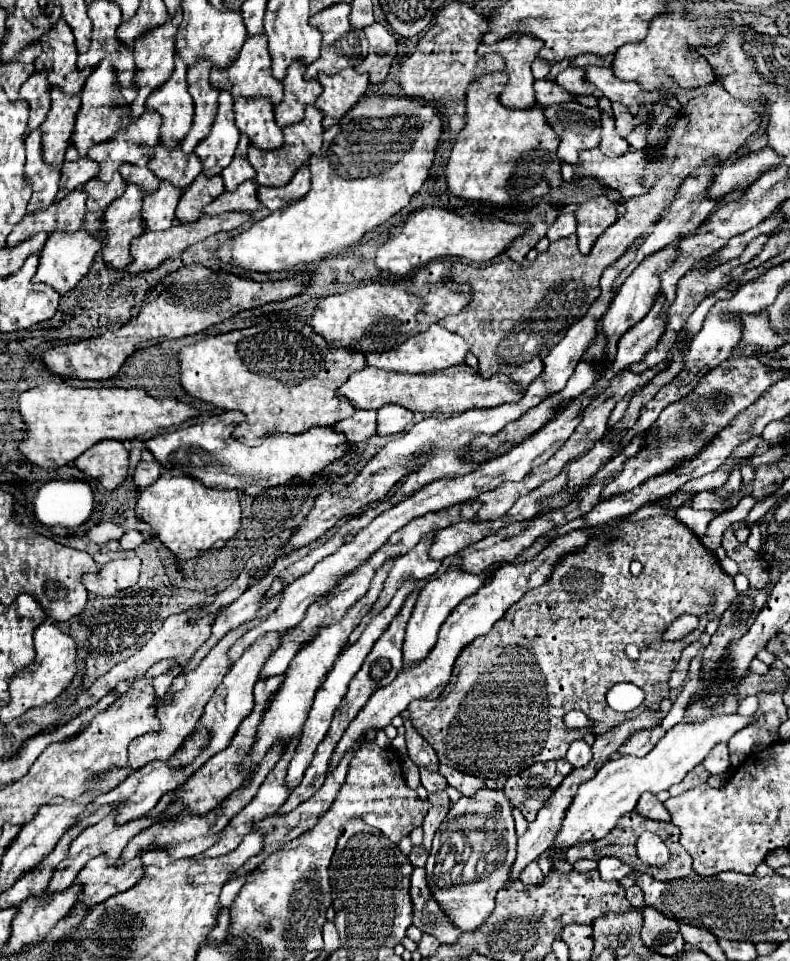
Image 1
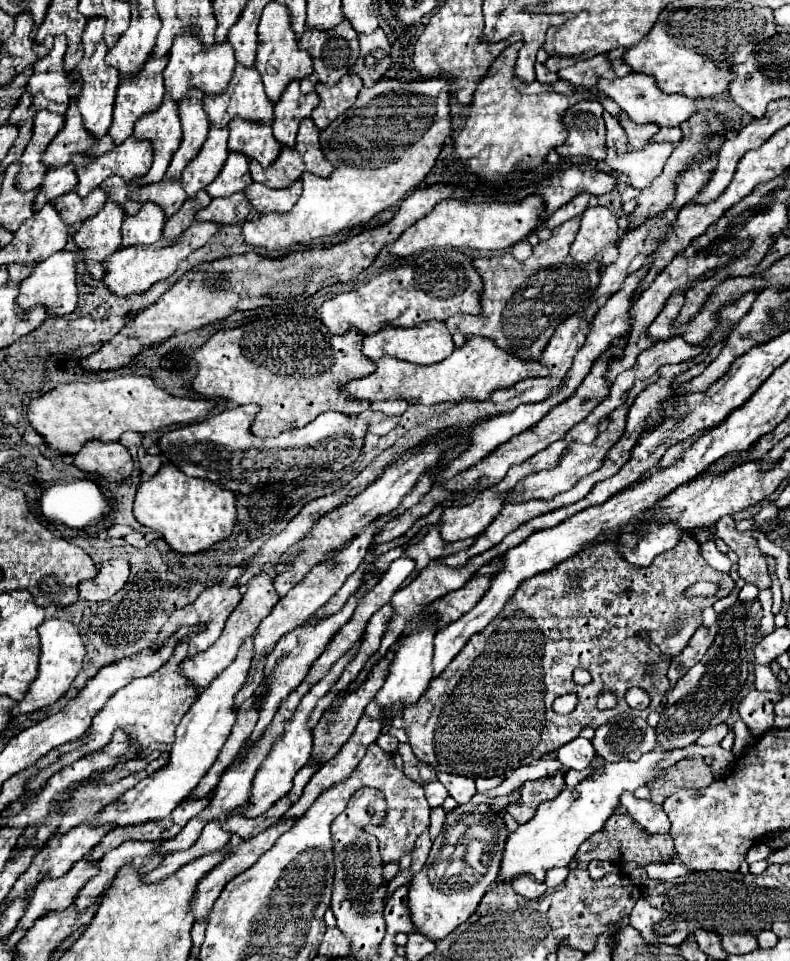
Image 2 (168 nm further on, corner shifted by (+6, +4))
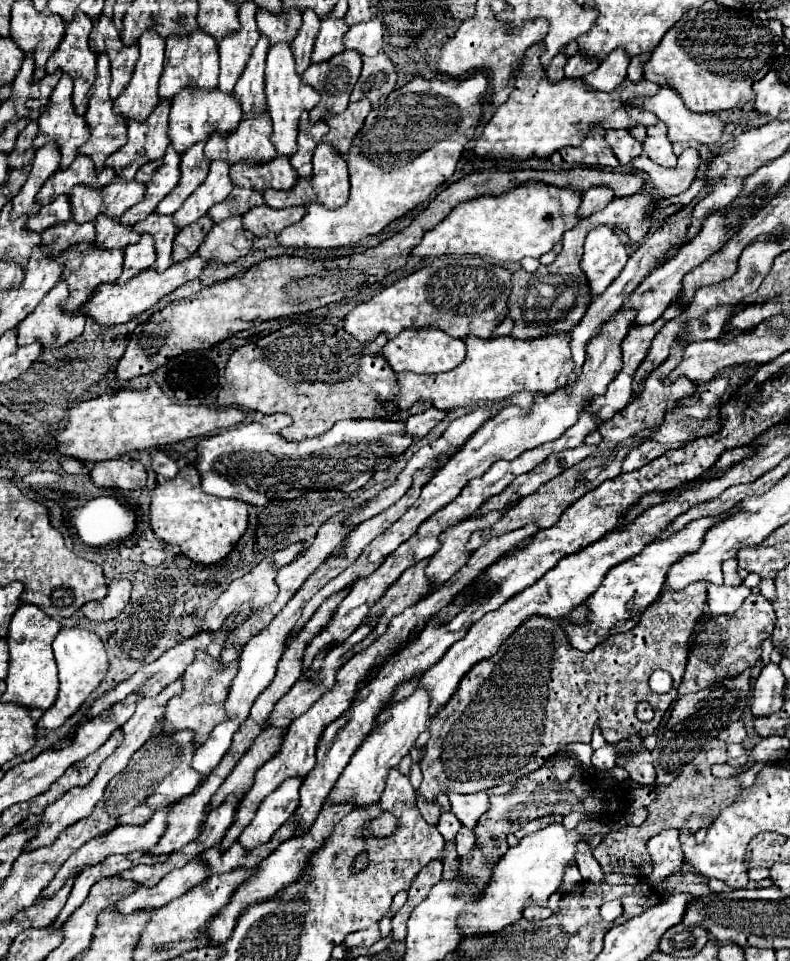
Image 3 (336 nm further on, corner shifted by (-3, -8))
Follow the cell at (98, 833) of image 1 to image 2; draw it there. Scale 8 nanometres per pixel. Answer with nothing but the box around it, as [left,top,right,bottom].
[18,858,98,932]

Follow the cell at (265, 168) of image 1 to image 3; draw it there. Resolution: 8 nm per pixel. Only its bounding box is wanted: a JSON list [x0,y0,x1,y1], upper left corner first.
[263,142,349,208]

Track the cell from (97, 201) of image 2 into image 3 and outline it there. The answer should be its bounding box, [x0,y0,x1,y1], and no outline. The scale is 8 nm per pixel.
[41,220,95,252]

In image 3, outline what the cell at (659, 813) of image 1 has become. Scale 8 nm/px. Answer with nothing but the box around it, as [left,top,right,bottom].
[645,830,683,886]

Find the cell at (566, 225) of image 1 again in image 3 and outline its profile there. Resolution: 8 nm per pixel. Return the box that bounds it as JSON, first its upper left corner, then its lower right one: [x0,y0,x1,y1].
[579,186,613,218]

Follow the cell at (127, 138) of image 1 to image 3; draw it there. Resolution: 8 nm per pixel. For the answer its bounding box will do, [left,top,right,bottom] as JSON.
[69,176,143,224]

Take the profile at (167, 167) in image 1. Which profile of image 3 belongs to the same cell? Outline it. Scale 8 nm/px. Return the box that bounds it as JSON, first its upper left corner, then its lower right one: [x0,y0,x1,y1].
[133,212,179,272]

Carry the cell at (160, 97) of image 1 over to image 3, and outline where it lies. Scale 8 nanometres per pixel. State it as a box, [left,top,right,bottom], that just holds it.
[121,144,181,224]

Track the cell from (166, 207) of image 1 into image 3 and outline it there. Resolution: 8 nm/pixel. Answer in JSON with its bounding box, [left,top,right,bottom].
[119,234,155,284]

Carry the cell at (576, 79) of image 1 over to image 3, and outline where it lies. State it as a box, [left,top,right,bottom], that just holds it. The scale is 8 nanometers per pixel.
[583,50,629,92]

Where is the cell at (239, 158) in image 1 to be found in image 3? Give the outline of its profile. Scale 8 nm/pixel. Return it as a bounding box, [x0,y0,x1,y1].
[209,186,263,222]

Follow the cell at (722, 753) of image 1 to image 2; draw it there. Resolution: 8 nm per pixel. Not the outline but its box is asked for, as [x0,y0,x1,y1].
[698,722,728,746]

